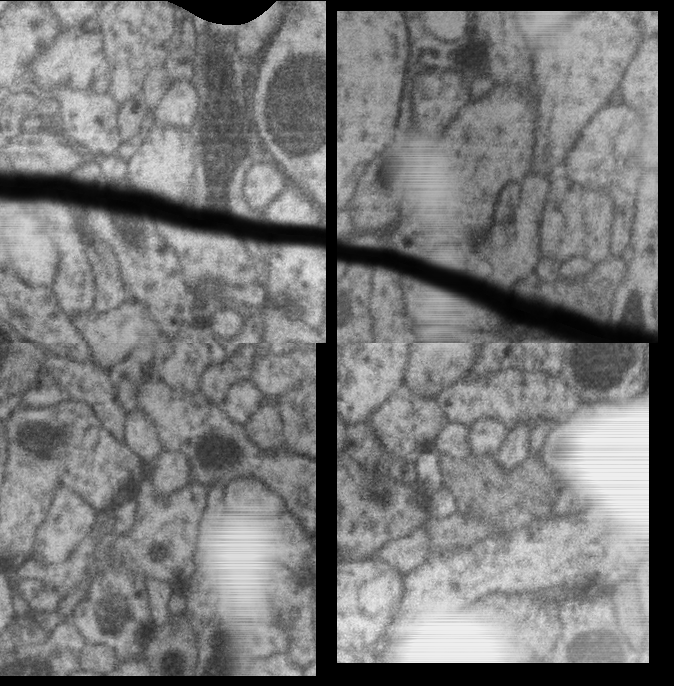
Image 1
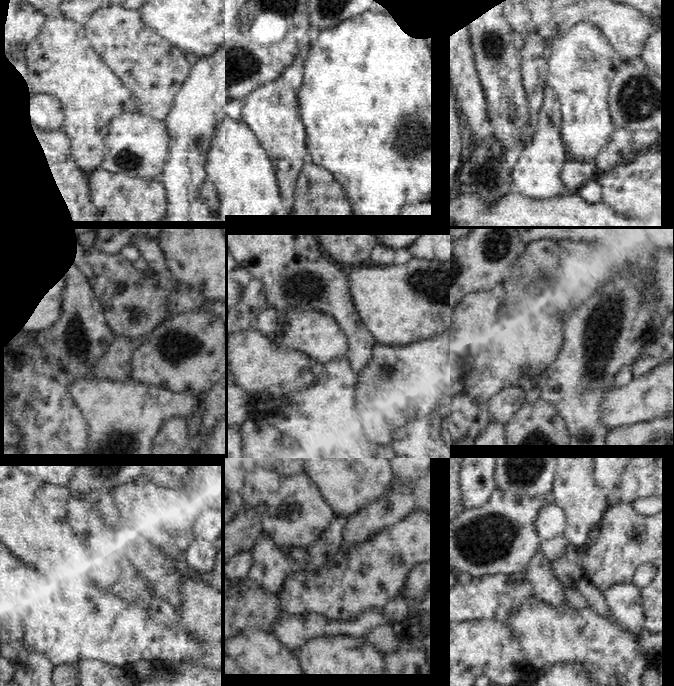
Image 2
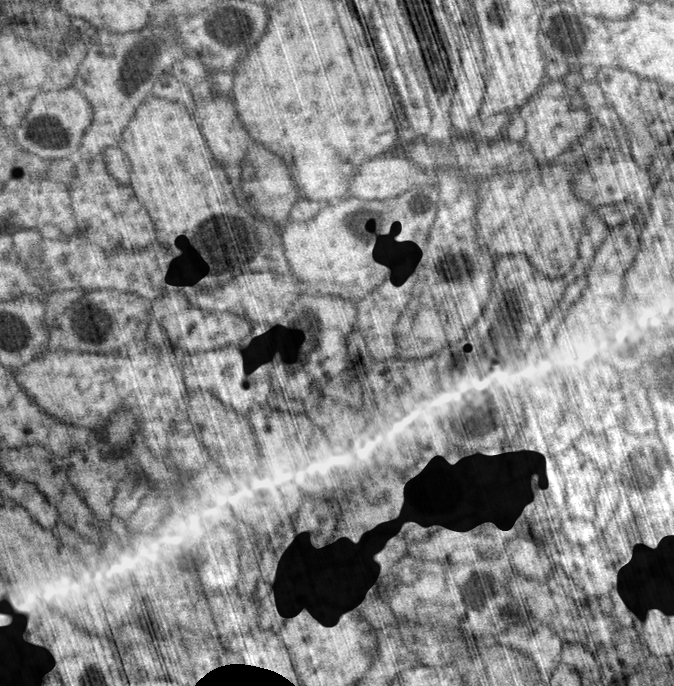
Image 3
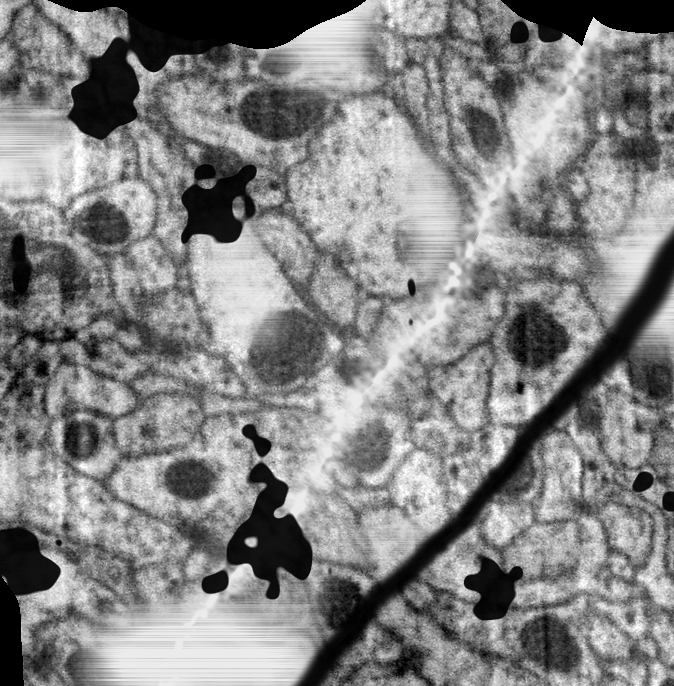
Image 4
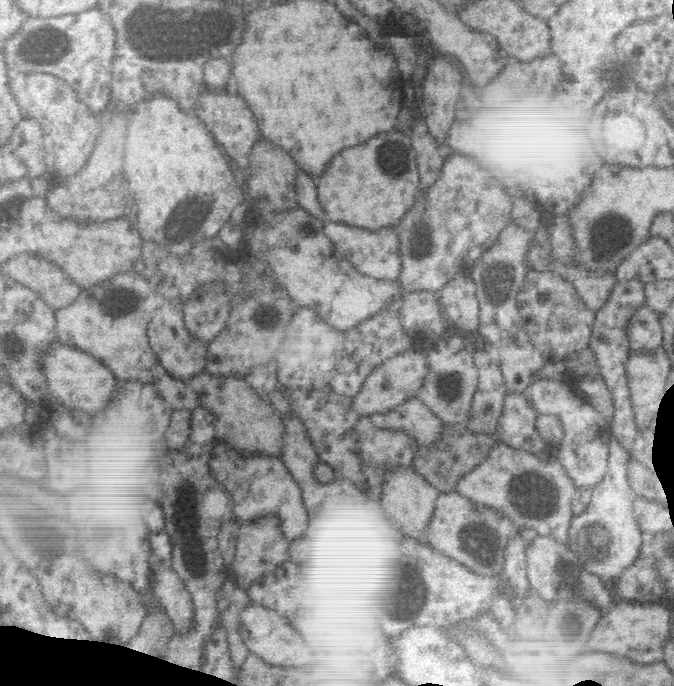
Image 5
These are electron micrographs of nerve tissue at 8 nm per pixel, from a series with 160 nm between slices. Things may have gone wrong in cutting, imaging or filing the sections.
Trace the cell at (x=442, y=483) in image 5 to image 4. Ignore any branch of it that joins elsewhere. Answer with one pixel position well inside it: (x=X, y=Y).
(x=549, y=550)

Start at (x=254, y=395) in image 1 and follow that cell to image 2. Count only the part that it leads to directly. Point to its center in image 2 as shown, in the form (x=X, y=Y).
(x=478, y=482)

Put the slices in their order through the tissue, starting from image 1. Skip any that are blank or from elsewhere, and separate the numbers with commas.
1, 2, 3, 4, 5

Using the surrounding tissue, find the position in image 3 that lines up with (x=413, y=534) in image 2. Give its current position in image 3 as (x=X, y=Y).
(x=377, y=495)

